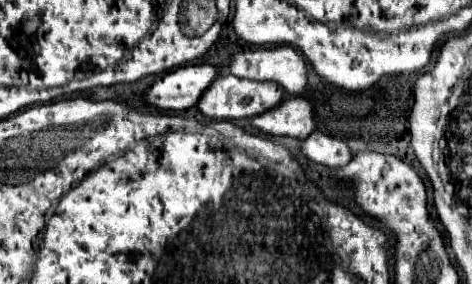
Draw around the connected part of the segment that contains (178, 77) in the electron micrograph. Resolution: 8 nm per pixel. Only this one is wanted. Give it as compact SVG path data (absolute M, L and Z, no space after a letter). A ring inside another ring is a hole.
M202 63L188 65L160 77L146 93L146 101L160 109L186 111L198 103L204 91L212 85L212 81L220 75L220 69Z

